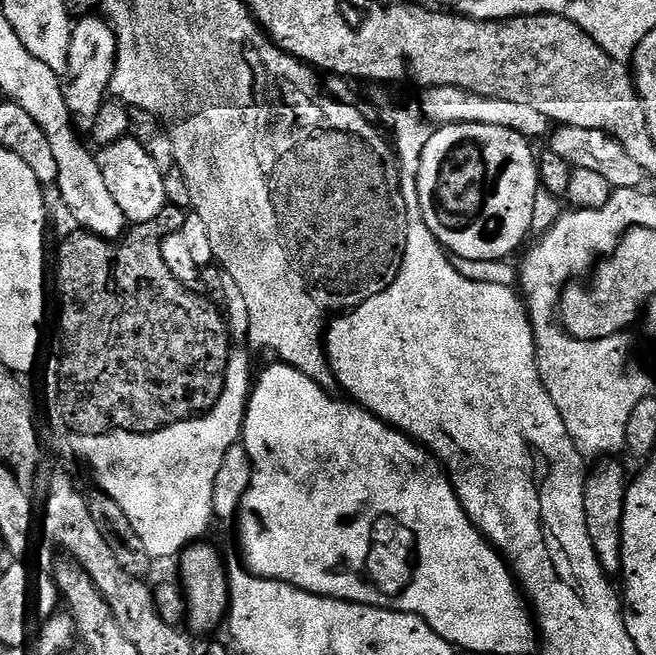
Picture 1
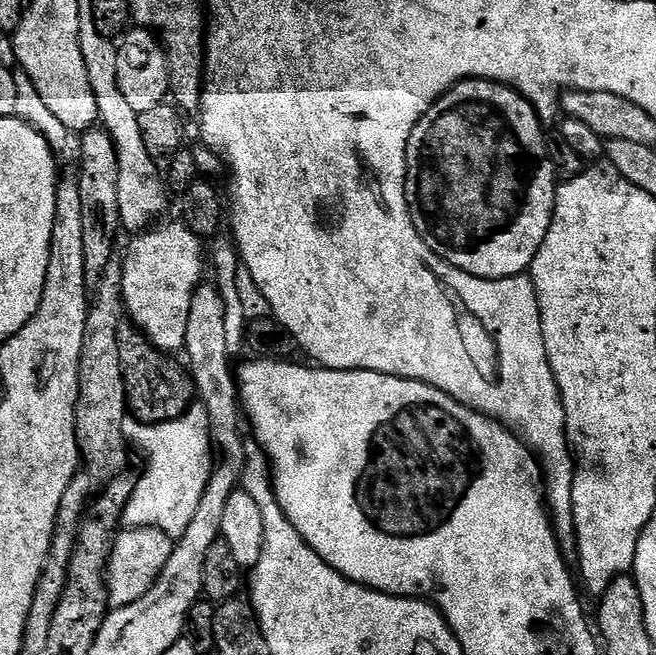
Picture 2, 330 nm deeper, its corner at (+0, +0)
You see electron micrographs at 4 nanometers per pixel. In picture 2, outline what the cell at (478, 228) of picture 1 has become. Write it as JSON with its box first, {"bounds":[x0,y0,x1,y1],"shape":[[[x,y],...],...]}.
{"bounds":[404,80,558,280],"shape":[[[464,80],[448,89],[447,94],[441,96],[430,110],[414,126],[406,146],[406,178],[404,179],[404,193],[408,199],[408,213],[426,246],[436,255],[437,260],[445,264],[453,264],[471,276],[486,278],[487,280],[501,280],[527,273],[532,267],[532,259],[538,254],[546,234],[550,230],[552,211],[556,205],[556,190],[558,177],[548,161],[549,145],[544,145],[545,129],[541,127],[537,116],[538,108],[533,101],[528,100],[514,88],[507,88],[504,84],[495,84],[493,80]]]}

